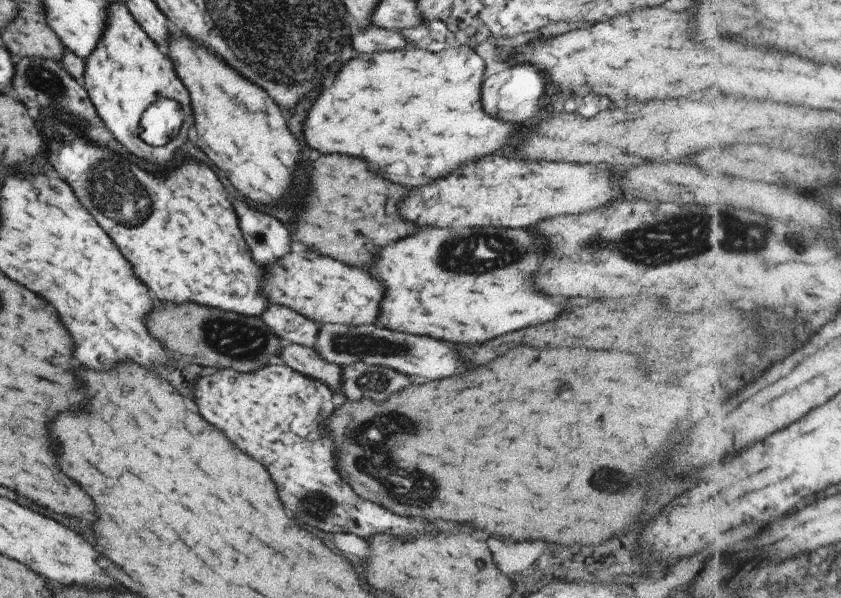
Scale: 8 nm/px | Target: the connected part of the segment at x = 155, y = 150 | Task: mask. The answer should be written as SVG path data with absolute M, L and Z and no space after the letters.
M113 2L113 4L107 5L107 20L105 20L105 30L103 30L103 36L99 38L99 44L95 44L95 50L83 60L83 88L94 106L96 115L103 121L103 124L107 127L107 130L114 134L115 140L125 148L125 150L131 154L134 154L137 158L143 158L143 160L153 160L155 164L167 164L173 156L173 152L185 142L185 132L189 128L187 122L183 122L183 126L179 128L179 136L173 138L169 144L165 144L163 147L150 147L141 140L138 135L138 126L143 111L155 101L161 100L161 98L167 98L179 102L179 106L183 108L183 112L189 112L191 116L191 106L189 106L189 98L187 98L187 92L185 88L181 86L181 82L177 80L177 76L173 71L171 62L166 59L161 52L157 49L157 45L141 28L139 24L131 18L129 11L125 8L124 4L119 2Z

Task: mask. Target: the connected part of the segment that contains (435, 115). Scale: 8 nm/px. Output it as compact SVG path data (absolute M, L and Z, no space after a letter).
M407 46L393 52L359 54L343 64L331 86L311 104L303 120L303 138L321 154L339 152L355 158L359 156L375 176L383 176L393 184L407 188L425 184L427 180L449 174L465 160L491 154L509 142L513 122L507 124L495 120L481 110L479 102L484 71L483 60L465 46L437 53Z

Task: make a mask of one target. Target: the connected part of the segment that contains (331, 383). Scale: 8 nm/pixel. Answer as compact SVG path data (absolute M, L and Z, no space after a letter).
M283 343L278 362L282 362L307 378L313 378L325 384L331 391L335 407L341 406L346 401L343 392L339 390L342 368L337 364L324 362L323 358L319 358L312 348Z

